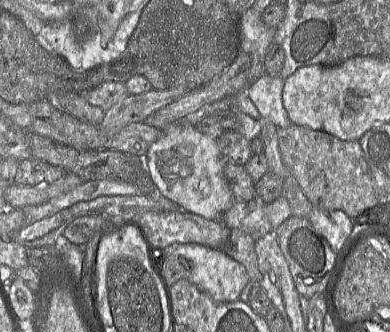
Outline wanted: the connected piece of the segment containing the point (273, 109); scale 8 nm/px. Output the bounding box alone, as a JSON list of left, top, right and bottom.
[245,73,292,128]

